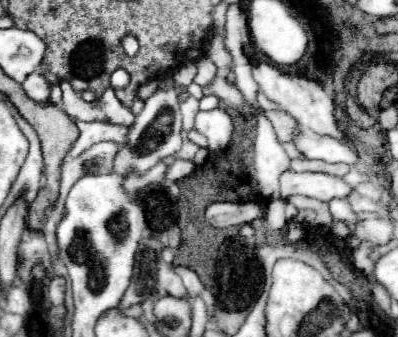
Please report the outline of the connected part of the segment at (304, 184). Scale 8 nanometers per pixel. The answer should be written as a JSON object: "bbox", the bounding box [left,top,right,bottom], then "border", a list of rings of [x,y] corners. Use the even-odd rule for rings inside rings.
{"bbox":[280,172,352,202],"border":[[[284,172],[280,178],[282,198],[290,198],[294,194],[318,198],[322,202],[330,202],[334,198],[348,198],[352,188],[338,176],[330,174],[296,174],[296,172]]]}

